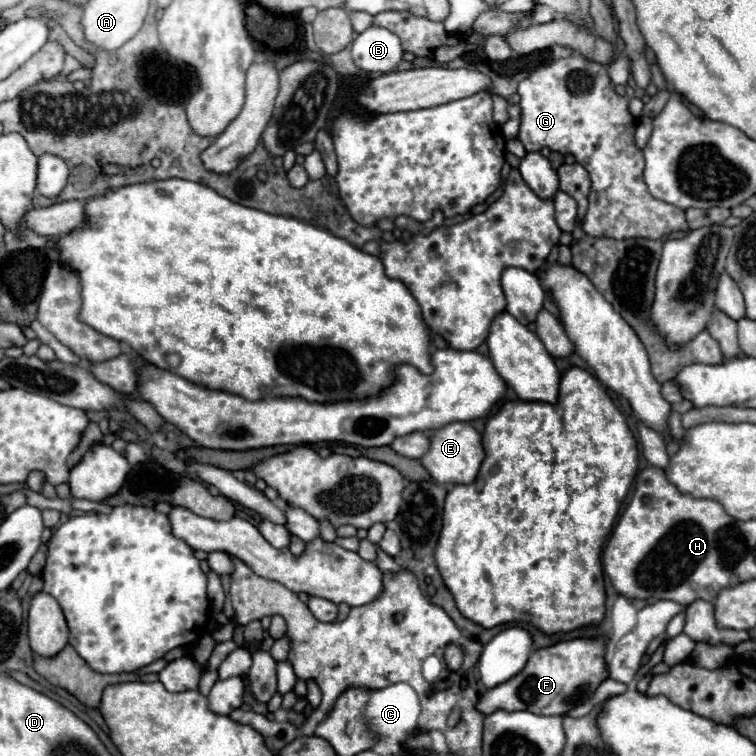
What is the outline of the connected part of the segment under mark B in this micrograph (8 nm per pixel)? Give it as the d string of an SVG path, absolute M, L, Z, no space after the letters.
M370 26L352 42L352 60L364 72L394 72L402 60L402 46L396 34Z

